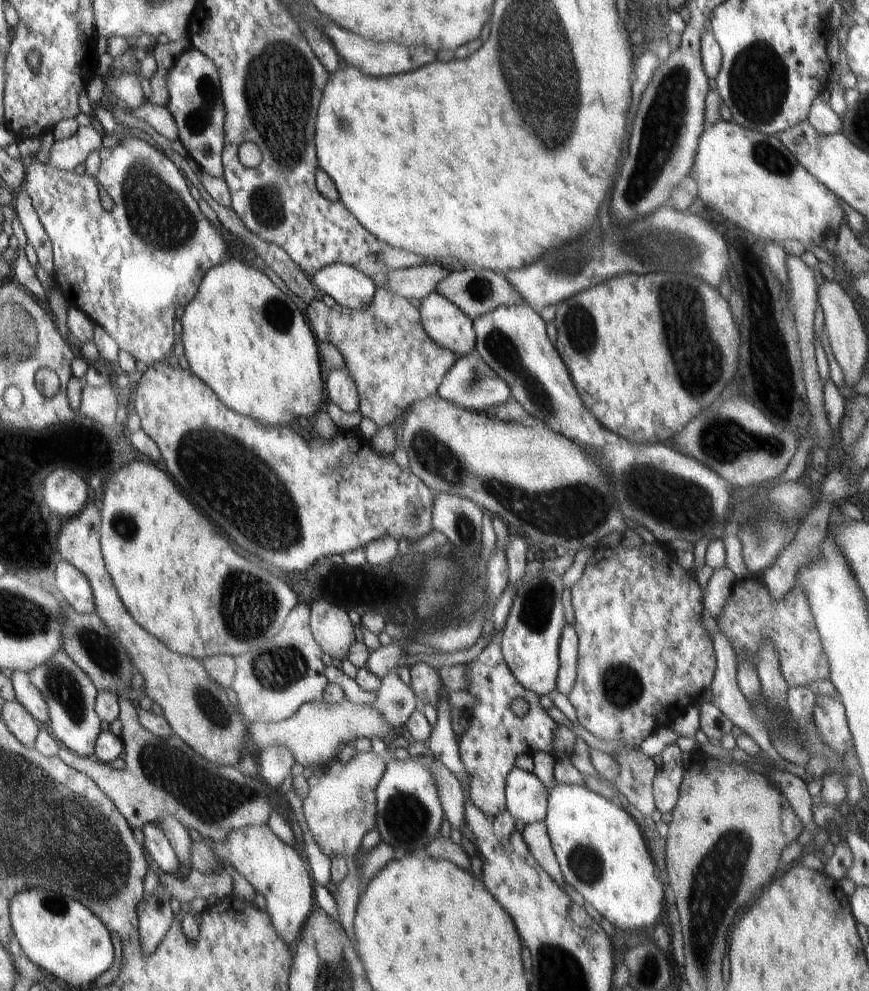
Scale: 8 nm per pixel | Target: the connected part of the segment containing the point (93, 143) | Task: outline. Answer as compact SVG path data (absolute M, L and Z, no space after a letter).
M80 126L71 138L53 142L48 164L64 172L81 170L88 156L103 147L102 141L102 136L93 127Z

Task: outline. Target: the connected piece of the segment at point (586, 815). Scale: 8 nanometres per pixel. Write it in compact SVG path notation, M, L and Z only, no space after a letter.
M556 783L548 792L547 816L543 824L565 882L581 894L600 916L624 931L656 925L658 916L666 907L664 886L656 876L658 869L651 857L640 819L586 786Z

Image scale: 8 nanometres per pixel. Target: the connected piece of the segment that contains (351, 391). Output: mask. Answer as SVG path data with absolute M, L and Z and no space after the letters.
M346 368L330 371L326 378L325 396L327 402L334 403L348 414L359 411L360 400L356 384Z

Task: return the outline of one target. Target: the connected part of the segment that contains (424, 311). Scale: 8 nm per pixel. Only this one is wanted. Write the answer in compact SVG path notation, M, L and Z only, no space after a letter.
M436 291L428 294L421 303L421 324L428 337L454 355L469 355L475 348L475 330L471 318Z

